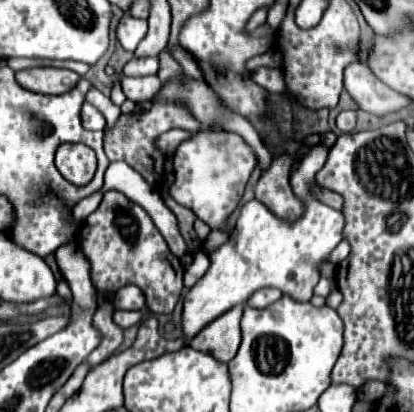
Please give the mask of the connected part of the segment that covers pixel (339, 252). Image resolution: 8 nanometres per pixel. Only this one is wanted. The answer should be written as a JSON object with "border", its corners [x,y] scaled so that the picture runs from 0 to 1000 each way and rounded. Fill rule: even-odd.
{"border":[[[826,583],[795,621],[795,633],[816,643],[845,617],[845,595],[836,583]]]}

